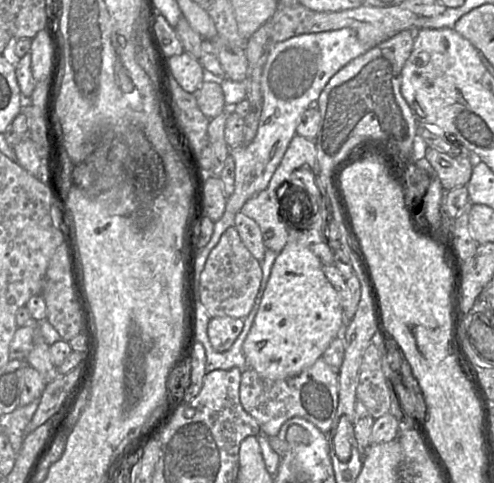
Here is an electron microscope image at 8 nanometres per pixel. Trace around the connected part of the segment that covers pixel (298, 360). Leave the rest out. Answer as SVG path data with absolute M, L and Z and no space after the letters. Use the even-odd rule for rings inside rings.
M290 241L277 255L263 293L252 327L243 343L242 351L248 367L269 380L283 380L296 376L323 356L330 343L342 335L343 308L338 294L323 272L323 263L310 249Z

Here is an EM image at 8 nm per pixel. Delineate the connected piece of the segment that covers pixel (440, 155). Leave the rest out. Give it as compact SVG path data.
M428 146L425 157L436 171L438 187L444 192L466 186L471 179L473 165L465 155L451 156L446 152Z

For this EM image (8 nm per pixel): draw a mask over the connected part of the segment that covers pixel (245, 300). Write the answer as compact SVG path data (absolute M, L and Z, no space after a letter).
M235 226L229 227L210 252L200 276L200 300L211 318L230 316L245 319L253 308L262 281L260 262L251 254L242 242Z

